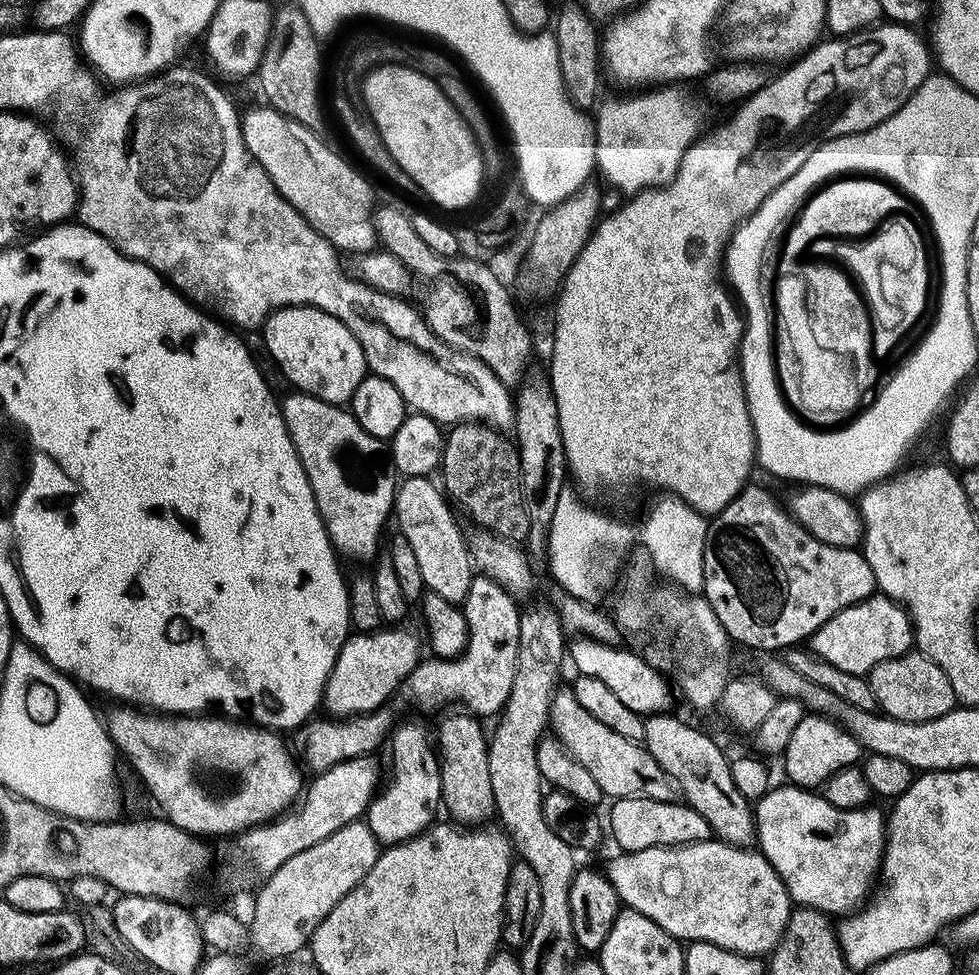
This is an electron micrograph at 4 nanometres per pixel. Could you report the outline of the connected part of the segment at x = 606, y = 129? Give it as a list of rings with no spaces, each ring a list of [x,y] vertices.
[[[660,86],[655,90],[644,90],[641,96],[620,96],[617,100],[601,103],[600,117],[595,117],[596,130],[596,168],[620,192],[635,194],[669,184],[676,177],[682,158],[688,153],[688,147],[696,143],[701,135],[700,120],[696,117],[696,108],[680,96],[679,87]]]

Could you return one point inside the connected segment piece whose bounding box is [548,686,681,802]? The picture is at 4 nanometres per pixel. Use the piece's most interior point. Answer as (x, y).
(622, 767)

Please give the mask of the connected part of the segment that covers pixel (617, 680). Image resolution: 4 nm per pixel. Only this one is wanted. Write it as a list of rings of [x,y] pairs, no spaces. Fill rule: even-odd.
[[[587,638],[573,639],[570,644],[570,664],[581,676],[598,678],[605,686],[630,710],[641,714],[664,714],[669,711],[672,704],[673,685],[669,677],[650,666],[644,660],[639,651],[627,652],[623,646],[615,644],[604,644]],[[572,641],[573,644],[572,644]]]

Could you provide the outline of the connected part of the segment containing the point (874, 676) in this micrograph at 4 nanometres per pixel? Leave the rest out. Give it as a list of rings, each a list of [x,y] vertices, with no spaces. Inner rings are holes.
[[[919,650],[907,652],[905,656],[899,656],[893,660],[882,662],[878,666],[874,666],[874,670],[868,673],[866,679],[870,687],[875,689],[879,711],[894,719],[905,721],[936,719],[940,715],[944,715],[957,707],[958,704],[954,690],[950,686],[950,682],[946,678],[944,671],[929,656],[925,656]]]

